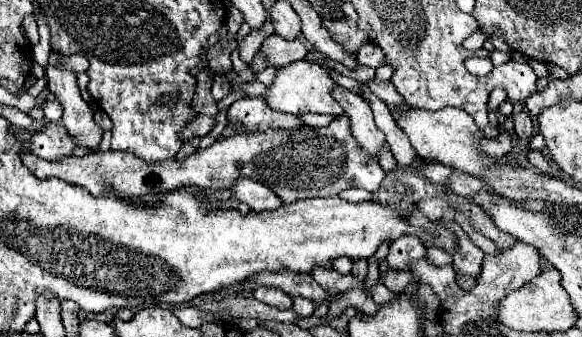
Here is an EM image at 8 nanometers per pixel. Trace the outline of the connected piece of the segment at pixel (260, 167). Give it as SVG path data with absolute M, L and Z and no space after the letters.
M336 117L328 127L312 129L300 127L294 131L288 129L268 129L266 133L240 133L234 137L220 139L204 151L196 151L184 161L160 161L158 165L148 165L146 161L134 157L134 153L106 151L90 153L84 157L62 157L56 161L40 159L28 151L20 153L24 165L40 179L62 179L72 185L86 187L94 195L106 195L114 191L118 197L146 197L146 195L164 195L182 187L208 187L208 189L226 189L234 183L236 171L242 177L270 187L282 203L294 203L300 199L316 197L334 197L336 193L362 187L374 193L382 179L382 167L362 149L350 131L348 117Z

